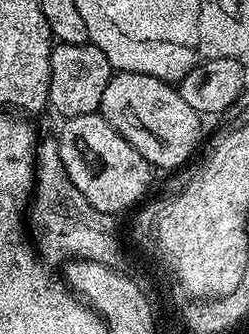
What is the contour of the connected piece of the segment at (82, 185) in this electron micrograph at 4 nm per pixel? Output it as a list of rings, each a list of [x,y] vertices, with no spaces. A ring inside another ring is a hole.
[[[98,112],[68,118],[62,125],[57,153],[77,192],[81,192],[81,196],[102,214],[119,216],[122,210],[129,209],[151,182],[153,168],[145,156],[141,156],[141,152],[125,141],[113,124],[105,121]]]

